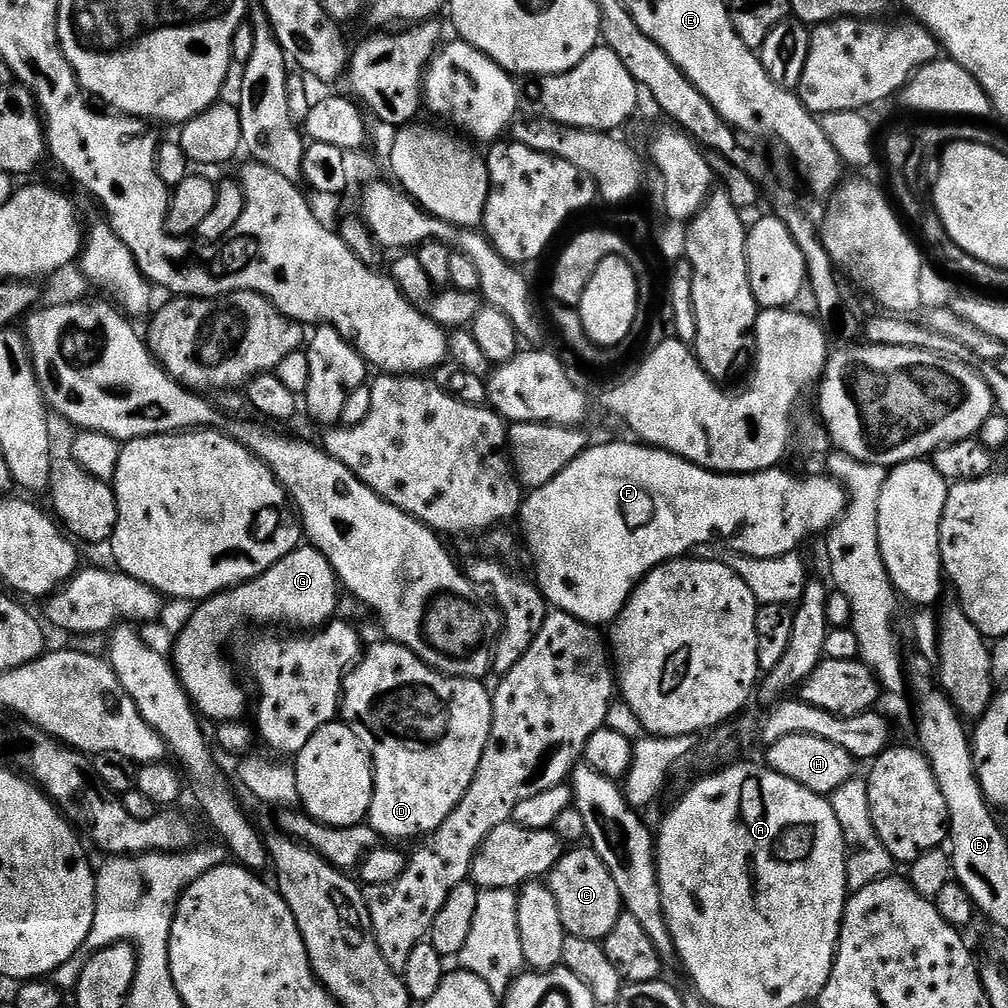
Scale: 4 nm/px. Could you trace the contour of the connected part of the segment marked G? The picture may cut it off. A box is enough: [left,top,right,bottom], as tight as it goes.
[170,546,342,722]

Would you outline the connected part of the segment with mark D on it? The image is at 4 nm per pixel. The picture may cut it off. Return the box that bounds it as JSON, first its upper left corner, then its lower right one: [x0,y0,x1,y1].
[339,642,492,842]

